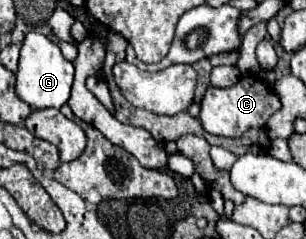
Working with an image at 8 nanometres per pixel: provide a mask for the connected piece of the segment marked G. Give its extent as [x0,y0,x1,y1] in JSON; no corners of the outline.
[16,32,74,110]

